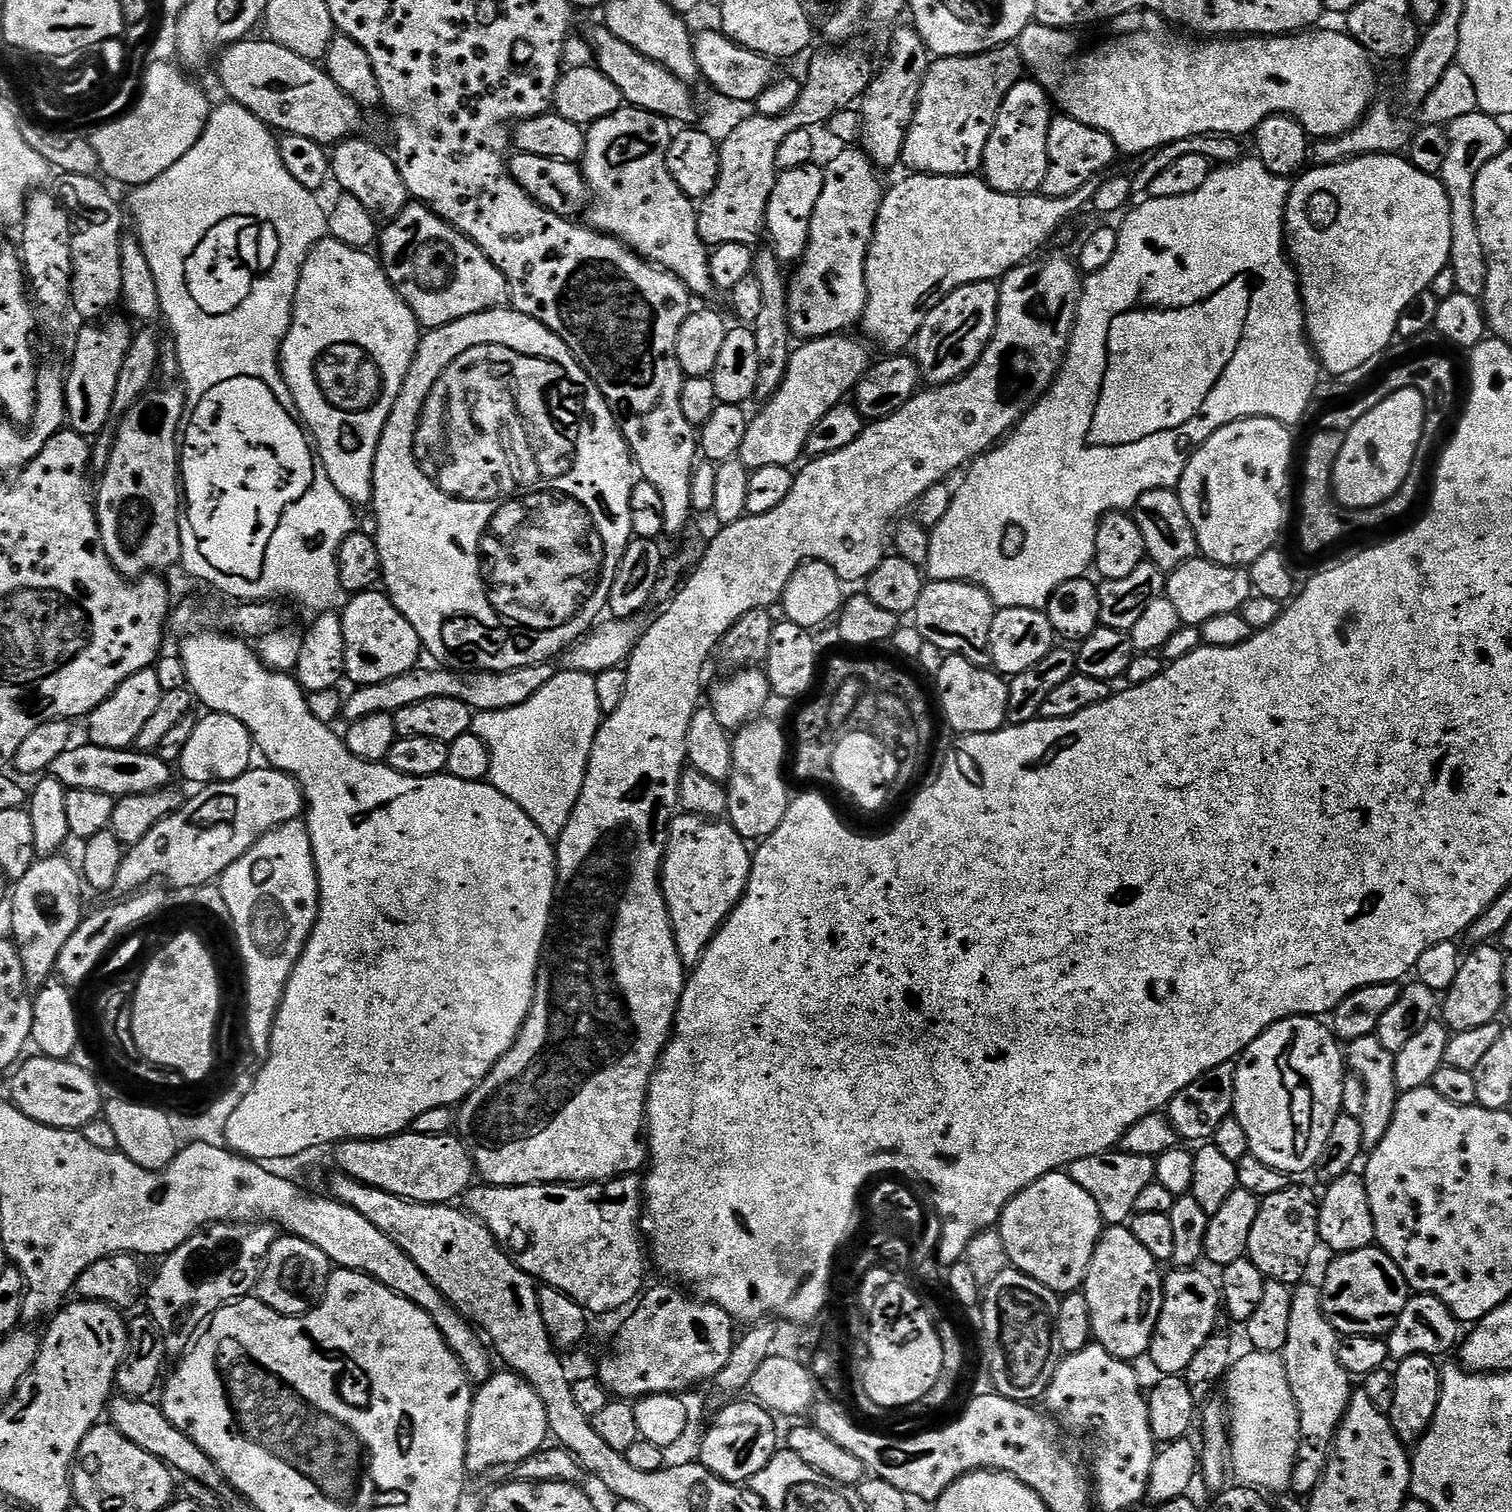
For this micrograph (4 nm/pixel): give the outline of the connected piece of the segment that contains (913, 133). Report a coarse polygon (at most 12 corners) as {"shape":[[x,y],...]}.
{"shape":[[1016,46],[929,63],[903,167],[981,171]]}

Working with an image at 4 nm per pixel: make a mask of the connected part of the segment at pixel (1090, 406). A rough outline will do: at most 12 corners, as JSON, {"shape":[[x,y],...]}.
{"shape":[[1259,159],[1148,198],[929,581],[1047,609],[1322,365]]}

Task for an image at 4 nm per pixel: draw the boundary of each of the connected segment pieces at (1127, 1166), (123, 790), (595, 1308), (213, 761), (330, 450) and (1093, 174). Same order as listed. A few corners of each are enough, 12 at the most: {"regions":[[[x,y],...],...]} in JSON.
{"regions":[[[1153,1157],[1078,1158],[1069,1176],[1101,1221],[1124,1226],[1156,1178]],[[69,746],[50,774],[113,798],[173,783],[153,753]],[[639,1175],[509,1188],[462,1207],[588,1314],[650,1264]],[[208,712],[180,755],[195,786],[221,784],[253,767],[252,732]],[[319,240],[280,373],[327,483],[371,505],[422,326]],[[1050,122],[1046,196],[1073,196],[1118,157],[1110,134]]]}

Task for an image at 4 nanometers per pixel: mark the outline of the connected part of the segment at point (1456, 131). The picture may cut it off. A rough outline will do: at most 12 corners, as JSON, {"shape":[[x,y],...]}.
{"shape":[[1465,110],[1446,128],[1439,177],[1451,204],[1458,292],[1480,294],[1488,255],[1474,182],[1510,142],[1503,123]]}

